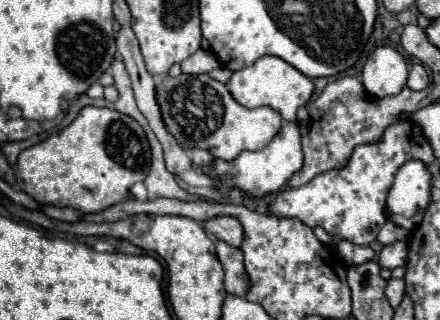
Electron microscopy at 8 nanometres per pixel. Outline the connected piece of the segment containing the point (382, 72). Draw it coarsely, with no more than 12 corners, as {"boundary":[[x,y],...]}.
{"boundary":[[377,47],[361,73],[369,95],[397,95],[407,63],[393,47]]}

